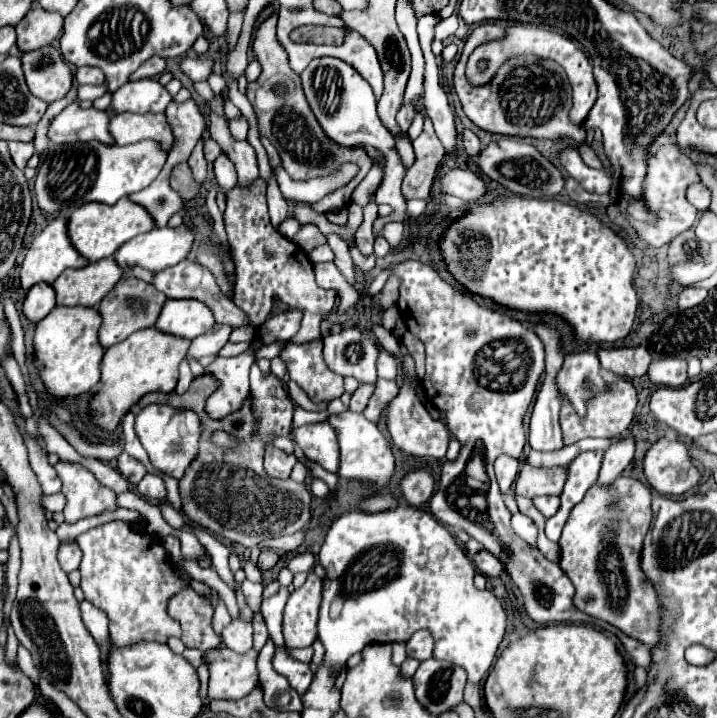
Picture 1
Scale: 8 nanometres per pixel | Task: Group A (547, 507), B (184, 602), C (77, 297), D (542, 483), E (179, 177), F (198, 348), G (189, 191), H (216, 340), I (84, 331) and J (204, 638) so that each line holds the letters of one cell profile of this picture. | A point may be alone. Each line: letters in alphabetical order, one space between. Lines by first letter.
A
B J
C
D
E G
F H
I

